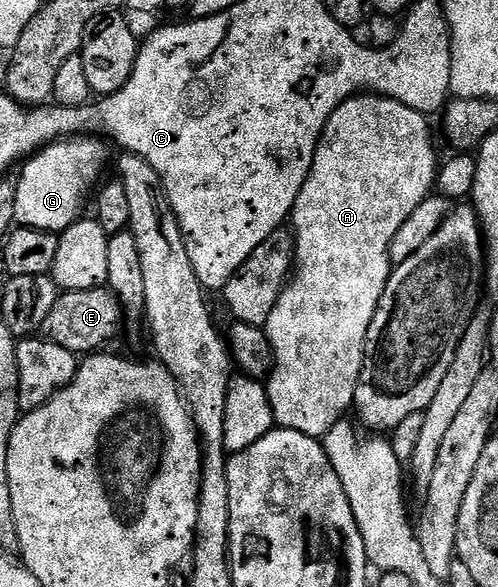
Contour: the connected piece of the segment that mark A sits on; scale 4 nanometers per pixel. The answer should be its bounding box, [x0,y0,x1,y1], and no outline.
[266,92,438,439]

